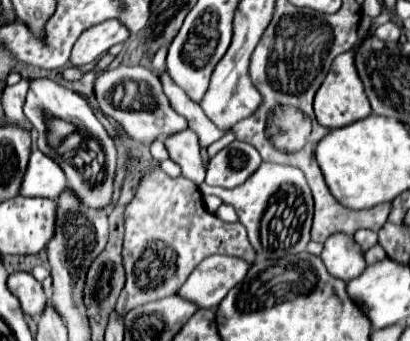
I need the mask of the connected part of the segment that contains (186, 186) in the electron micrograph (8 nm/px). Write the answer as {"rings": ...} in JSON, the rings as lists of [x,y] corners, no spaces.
{"rings":[[[155,169],[141,179],[135,199],[125,211],[123,253],[127,281],[115,307],[115,313],[121,319],[137,305],[175,295],[189,273],[209,255],[223,253],[239,257],[249,265],[253,265],[257,257],[241,223],[225,223],[211,215],[193,181],[185,177],[171,179],[161,169]]]}

